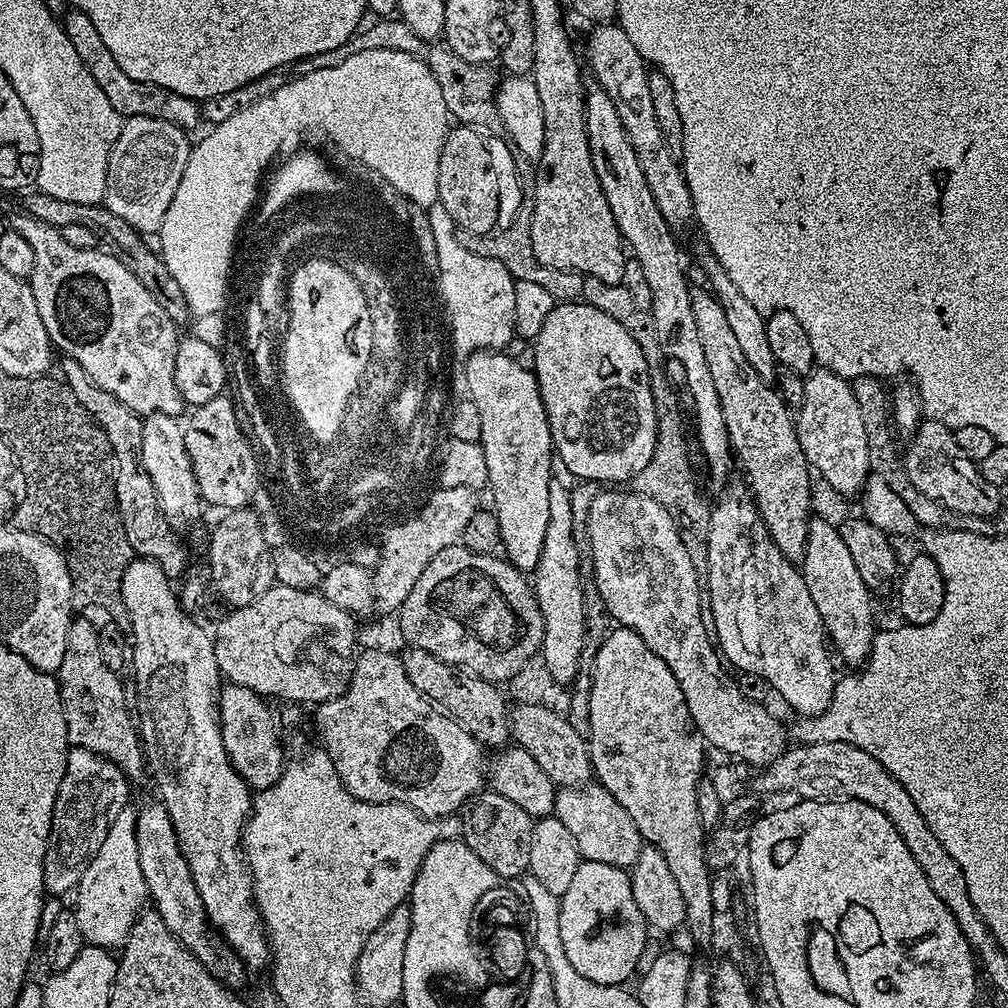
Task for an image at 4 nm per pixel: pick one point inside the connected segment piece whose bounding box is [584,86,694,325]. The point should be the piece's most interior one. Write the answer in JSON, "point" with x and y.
{"point":[654,246]}

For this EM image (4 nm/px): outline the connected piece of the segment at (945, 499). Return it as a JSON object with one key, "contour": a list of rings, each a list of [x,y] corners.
{"contour":[[[925,419],[915,432],[912,440],[902,452],[904,468],[910,482],[922,490],[931,500],[936,500],[948,509],[949,513],[961,512],[964,516],[992,516],[1000,508],[1001,489],[983,477],[977,461],[964,453],[956,444],[953,429],[940,420]]]}

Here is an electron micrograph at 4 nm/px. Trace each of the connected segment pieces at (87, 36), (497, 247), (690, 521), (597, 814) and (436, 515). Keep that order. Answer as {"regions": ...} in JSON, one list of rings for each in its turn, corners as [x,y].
{"regions":[[[[69,7],[67,11],[68,13],[62,16],[62,23],[66,38],[70,38],[70,46],[74,46],[78,58],[82,58],[82,66],[90,70],[90,78],[98,82],[98,87],[102,89],[102,94],[106,94],[110,106],[114,106],[114,110],[118,110],[122,118],[130,116],[162,118],[162,122],[170,122],[170,126],[178,126],[185,130],[193,130],[192,128],[199,126],[201,105],[197,101],[186,98],[182,94],[174,94],[174,90],[143,84],[130,78],[130,74],[126,74],[126,70],[122,70],[118,62],[114,62],[114,55],[110,54],[109,48],[106,47],[105,42],[102,42],[94,22],[90,22],[90,18],[86,18],[82,10]]],[[[508,137],[504,138],[510,156],[514,160],[516,173],[520,184],[520,206],[519,212],[515,216],[512,226],[506,228],[498,235],[490,236],[474,234],[465,228],[456,228],[455,237],[462,248],[474,255],[500,261],[509,270],[515,281],[536,282],[546,288],[552,296],[560,302],[574,302],[581,297],[584,277],[578,272],[562,271],[560,268],[543,266],[542,262],[534,255],[533,243],[530,235],[530,222],[533,221],[535,209],[535,191],[537,190],[537,172],[535,161],[531,160],[519,149],[518,142]]],[[[656,430],[656,441],[660,444],[660,448],[654,446],[656,458],[650,458],[650,462],[646,462],[646,467],[637,476],[632,477],[630,488],[638,494],[646,494],[646,498],[654,498],[654,502],[658,502],[658,506],[662,506],[662,510],[666,510],[666,514],[674,518],[678,526],[678,534],[686,546],[686,554],[690,554],[690,562],[694,562],[702,606],[702,626],[706,626],[706,634],[715,642],[718,638],[718,626],[714,626],[714,610],[710,606],[710,594],[707,592],[710,582],[707,566],[709,565],[710,520],[713,505],[704,497],[704,492],[696,481],[696,468],[692,465],[691,454],[688,453],[688,440],[690,440],[690,430]]],[[[598,782],[583,786],[559,787],[556,791],[554,813],[574,837],[583,860],[604,862],[615,868],[629,869],[644,847],[641,825]]],[[[466,486],[440,491],[440,495],[436,495],[428,507],[423,508],[424,516],[420,516],[420,520],[412,520],[412,524],[404,524],[404,528],[395,528],[391,535],[387,535],[385,565],[381,567],[379,576],[380,599],[375,602],[381,613],[392,614],[400,609],[402,602],[406,602],[406,594],[414,590],[414,582],[418,582],[422,570],[430,566],[430,558],[461,543],[463,531],[478,509],[476,496],[477,489]]]]}

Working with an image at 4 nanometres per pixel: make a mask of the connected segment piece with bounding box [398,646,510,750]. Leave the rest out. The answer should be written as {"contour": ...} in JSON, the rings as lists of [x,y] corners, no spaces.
{"contour":[[[405,647],[398,657],[411,685],[449,718],[460,723],[485,749],[500,750],[509,743],[510,704],[504,701],[493,681],[484,680],[457,664],[442,662],[442,658],[434,658],[434,654],[421,648]]]}

